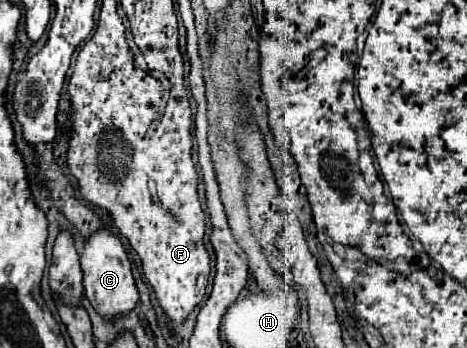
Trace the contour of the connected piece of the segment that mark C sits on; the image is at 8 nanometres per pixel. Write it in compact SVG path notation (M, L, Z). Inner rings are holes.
M101 227L99 233L93 233L89 239L85 239L85 245L79 257L81 257L81 269L83 269L85 295L91 301L91 305L97 309L97 313L101 313L103 317L115 317L119 313L129 313L137 305L139 291L131 275L129 257L119 237L111 235L109 229Z

